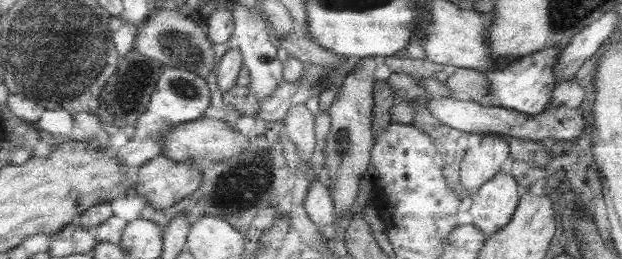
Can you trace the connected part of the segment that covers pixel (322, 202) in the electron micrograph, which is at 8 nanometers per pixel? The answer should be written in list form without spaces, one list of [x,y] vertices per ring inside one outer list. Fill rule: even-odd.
[[[318,179],[308,188],[304,209],[319,229],[334,226],[335,209],[330,190]]]

